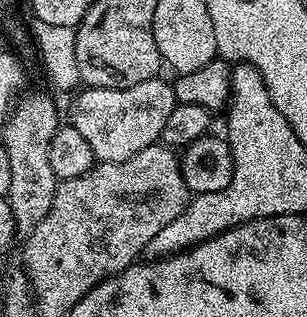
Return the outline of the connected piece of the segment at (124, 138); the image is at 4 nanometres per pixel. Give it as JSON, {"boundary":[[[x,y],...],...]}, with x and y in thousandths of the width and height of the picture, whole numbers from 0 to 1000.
{"boundary":[[[508,240],[433,278],[270,278],[231,322],[228,394],[277,429],[322,511],[404,511],[472,467],[508,457],[531,432],[537,375],[573,334],[570,274]]]}

